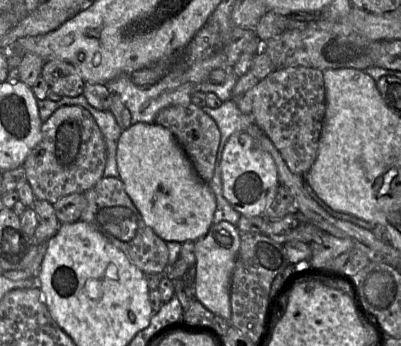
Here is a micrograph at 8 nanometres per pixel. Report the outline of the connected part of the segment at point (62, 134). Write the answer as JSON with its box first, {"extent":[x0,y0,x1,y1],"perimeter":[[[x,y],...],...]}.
{"extent":[22,105,107,204],"perimeter":[[[77,105],[62,106],[42,125],[42,139],[22,167],[38,200],[55,204],[60,198],[85,193],[102,177],[107,161],[104,137],[92,114]]]}

